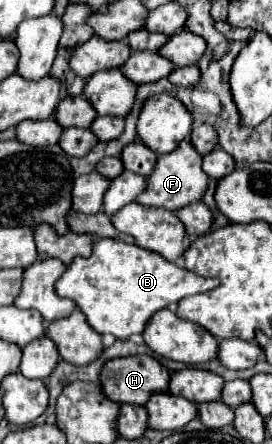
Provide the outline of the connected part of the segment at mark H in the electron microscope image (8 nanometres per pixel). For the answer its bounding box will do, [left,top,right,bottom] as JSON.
[100,355,170,405]

